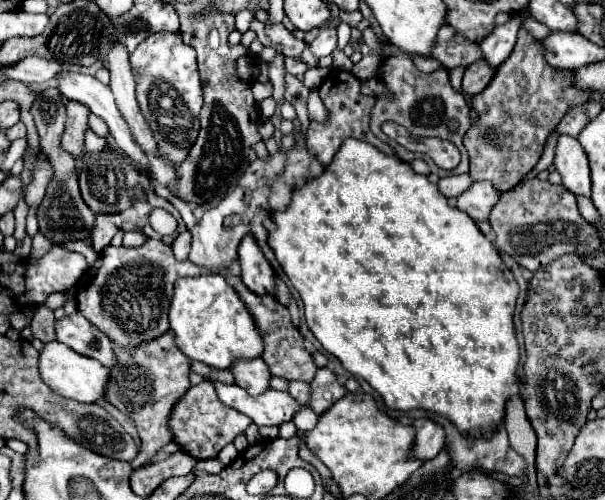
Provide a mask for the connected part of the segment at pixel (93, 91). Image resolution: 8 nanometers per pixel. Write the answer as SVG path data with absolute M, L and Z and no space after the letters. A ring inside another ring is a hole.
M69 69L59 71L55 79L57 79L57 89L67 99L73 99L73 101L79 101L79 103L87 105L91 109L91 113L95 113L97 117L105 119L105 123L109 127L109 133L117 141L117 149L121 153L125 153L125 157L129 157L133 165L143 167L143 169L149 169L149 165L145 165L145 153L141 153L141 149L137 149L137 143L133 141L133 137L131 137L131 133L129 133L129 129L127 129L127 125L125 125L125 121L123 121L123 117L121 117L115 101L113 101L113 93L111 93L111 89L107 85L103 85L101 81L97 81L93 75L85 75L85 73L77 73L77 71L69 71Z

